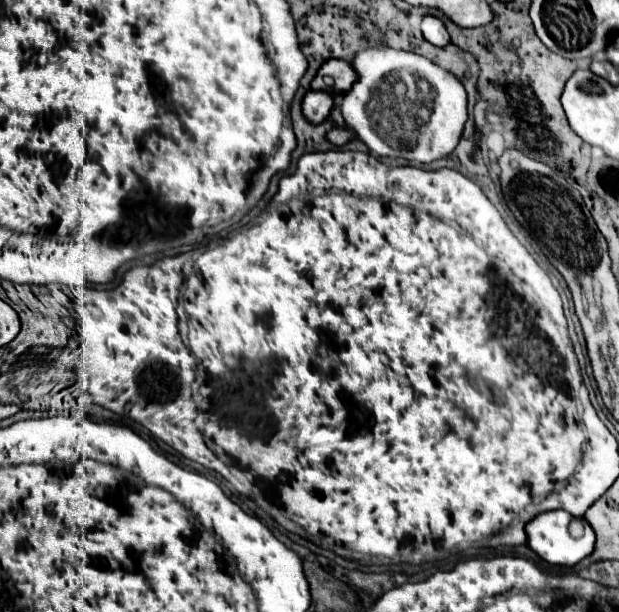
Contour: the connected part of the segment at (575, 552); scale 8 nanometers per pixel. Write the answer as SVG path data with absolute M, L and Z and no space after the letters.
M546 511L546 513L540 513L538 517L534 517L526 525L526 535L528 535L530 549L536 555L540 555L544 561L548 561L550 565L574 567L576 563L580 563L584 557L588 557L594 551L594 531L590 529L588 523L584 523L584 535L580 539L574 539L568 533L570 521L572 521L572 515L566 513L566 511Z

